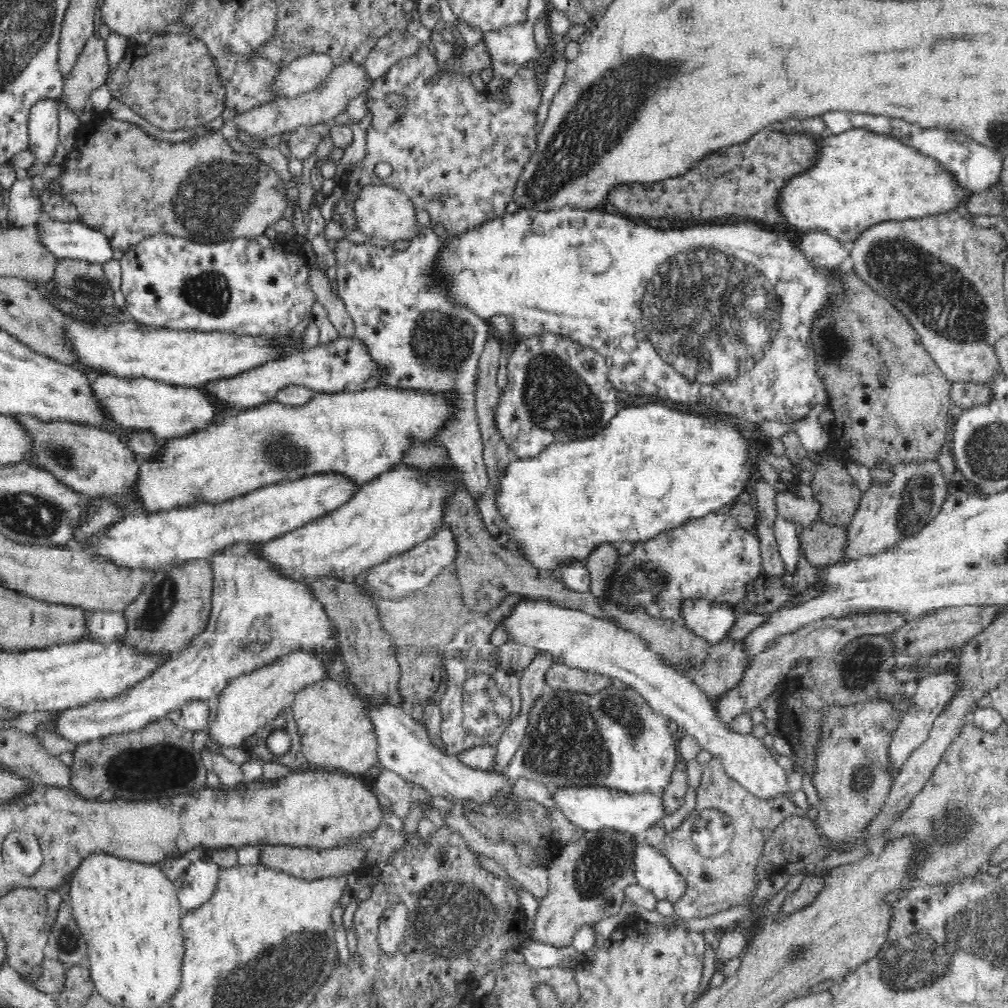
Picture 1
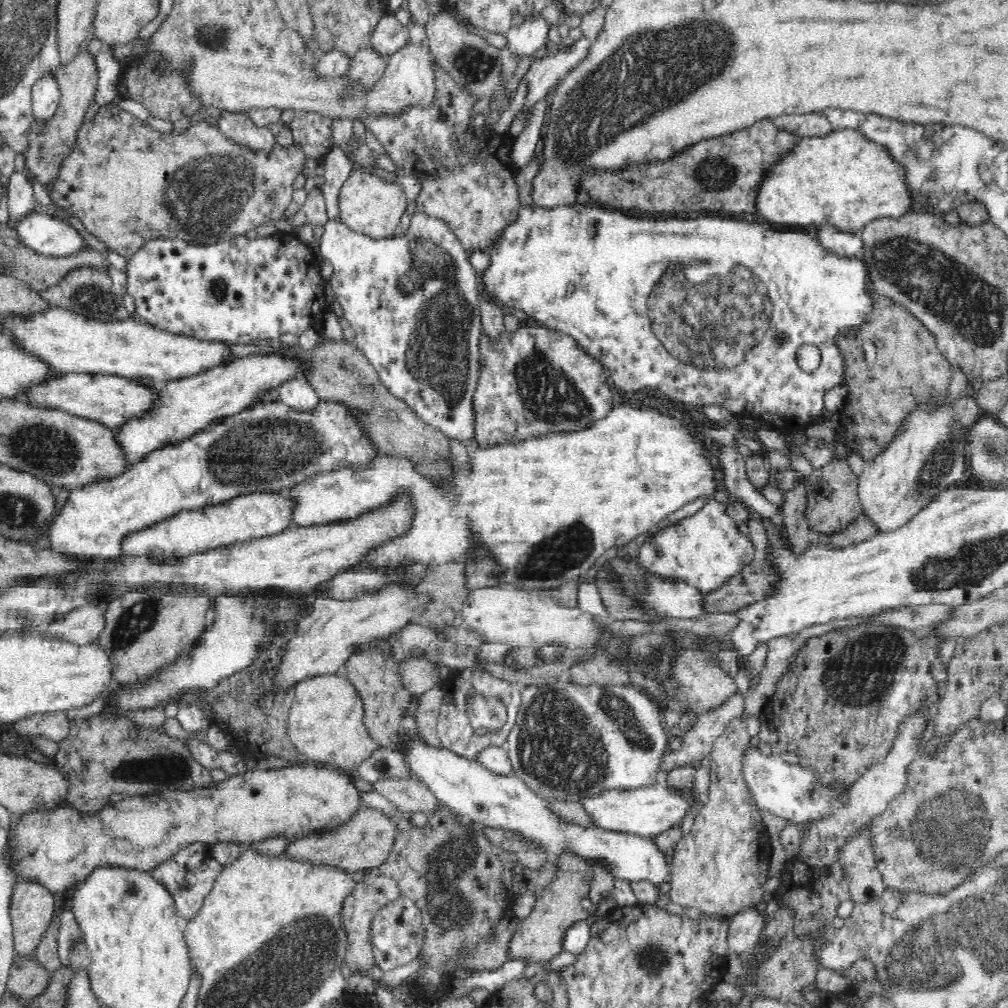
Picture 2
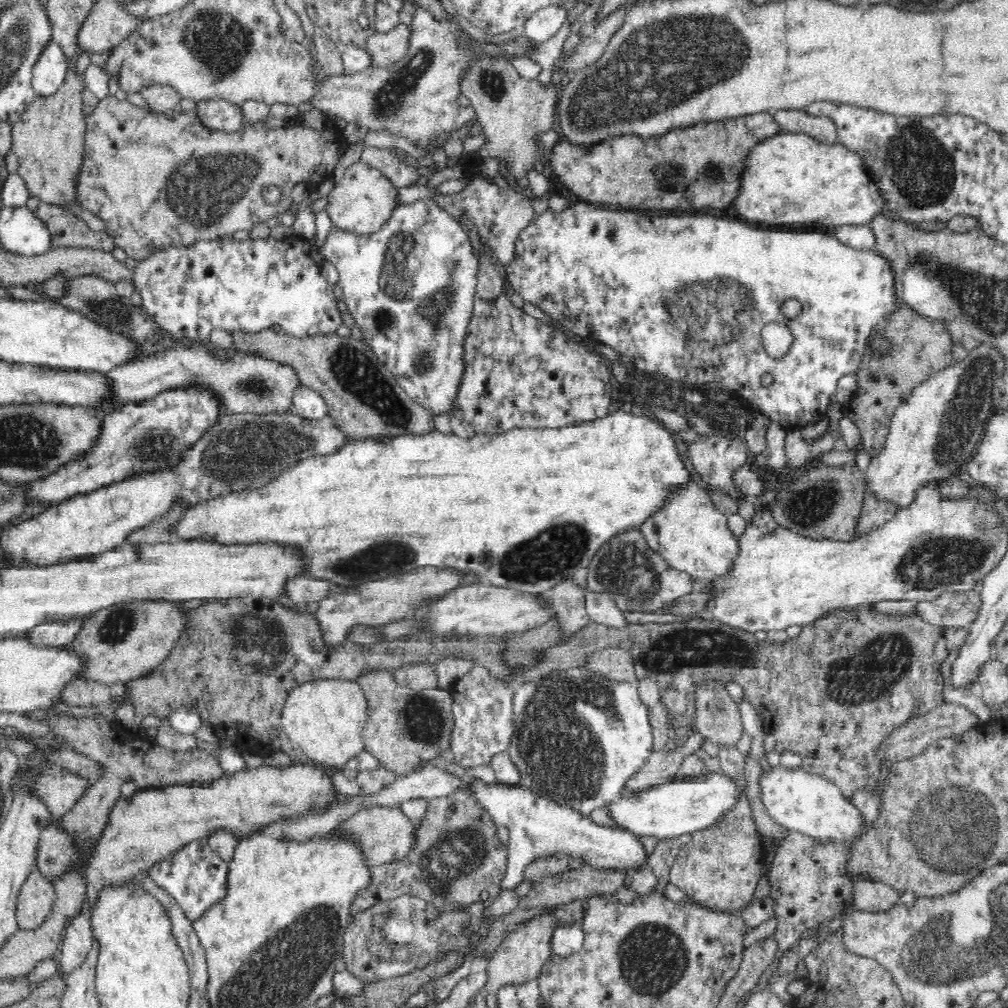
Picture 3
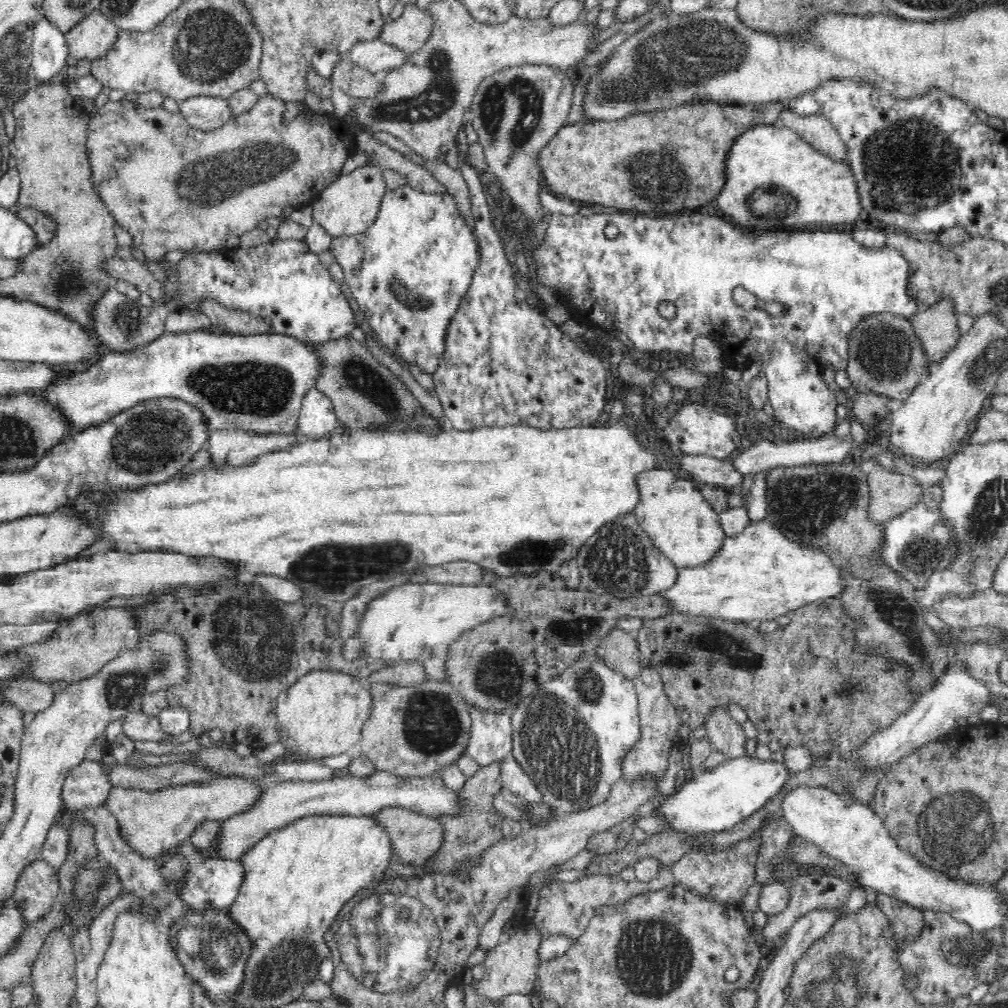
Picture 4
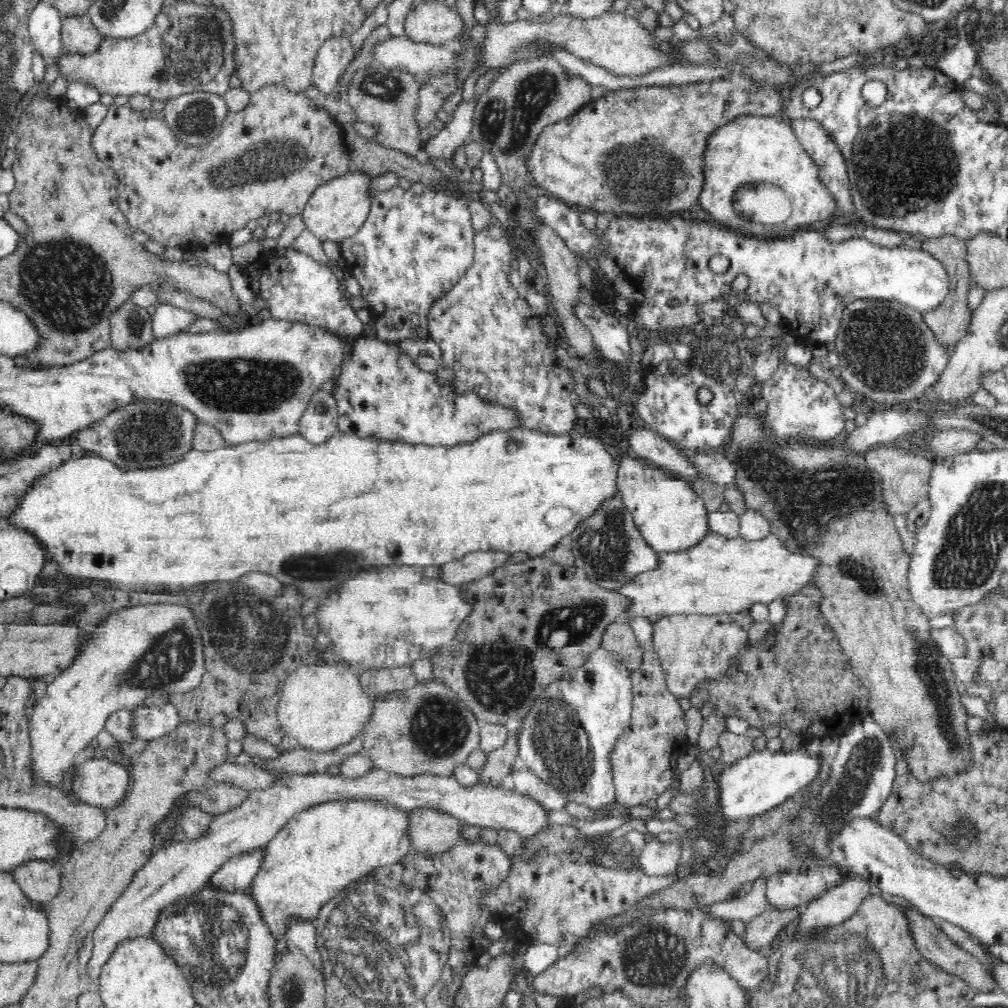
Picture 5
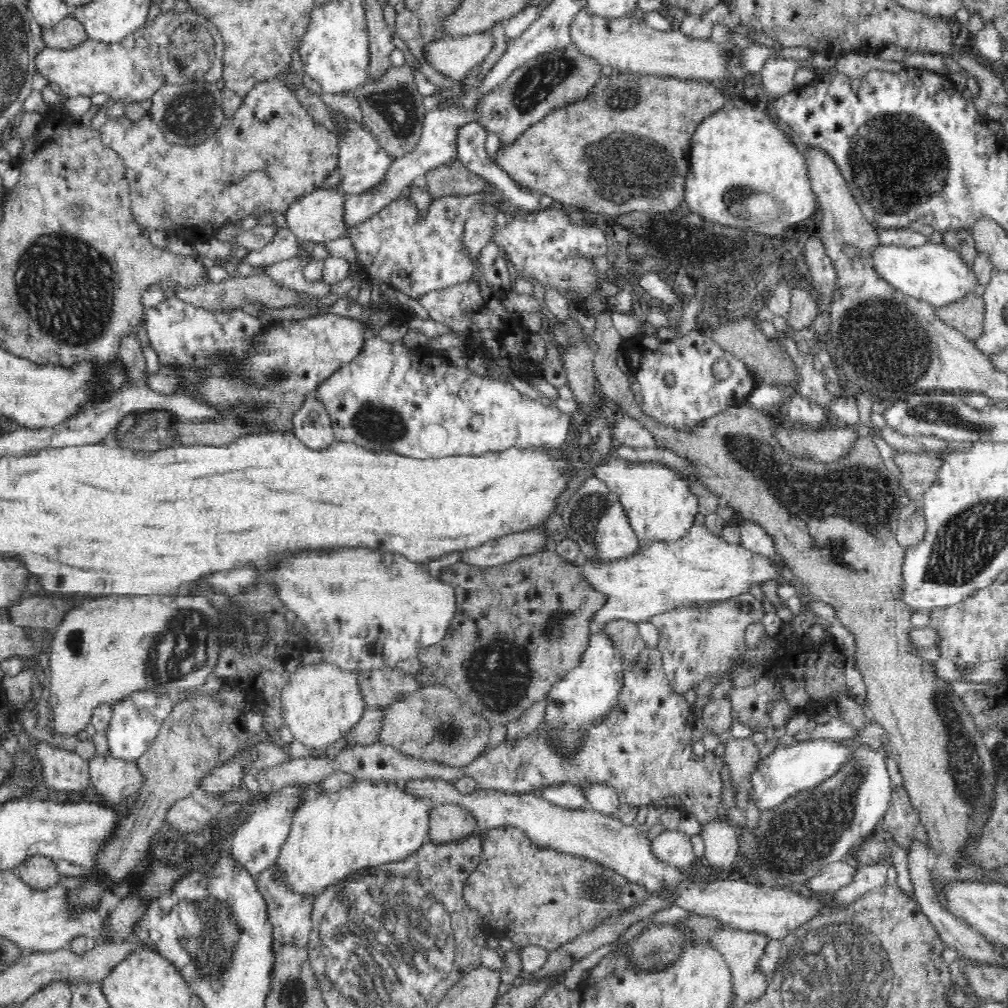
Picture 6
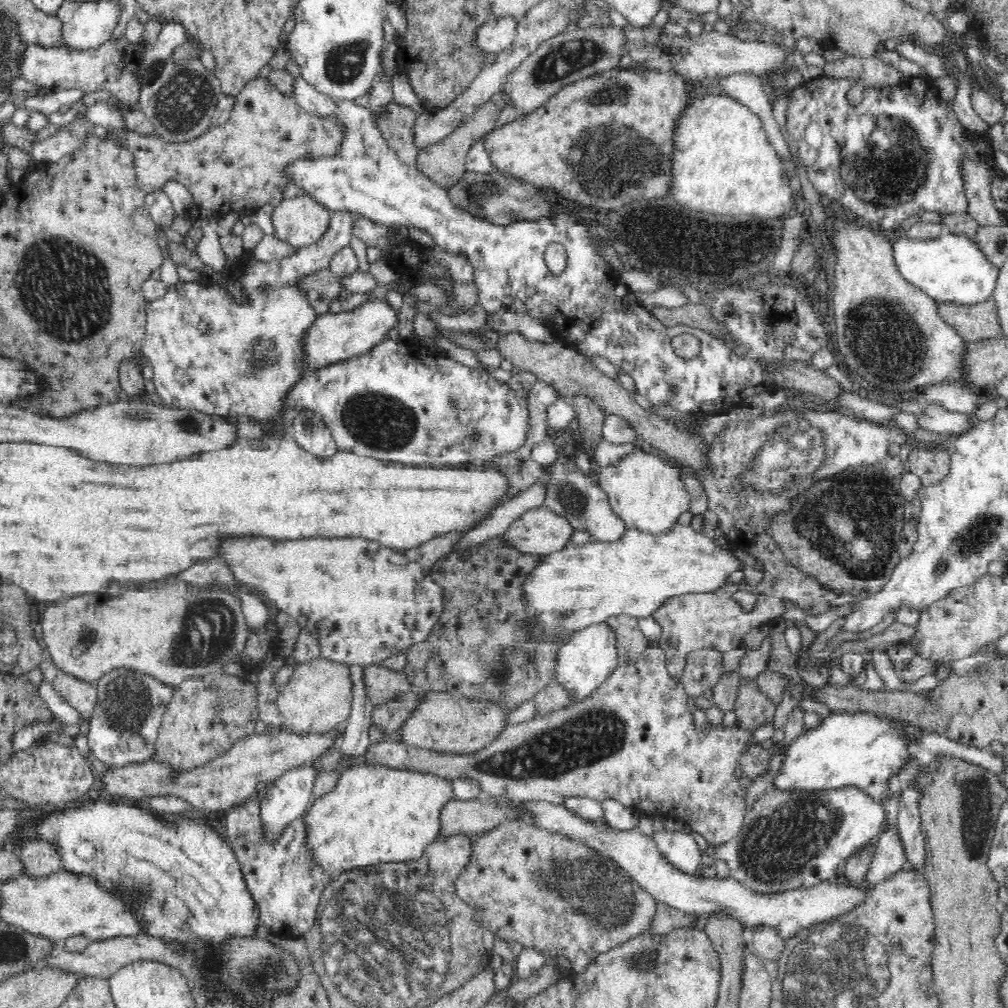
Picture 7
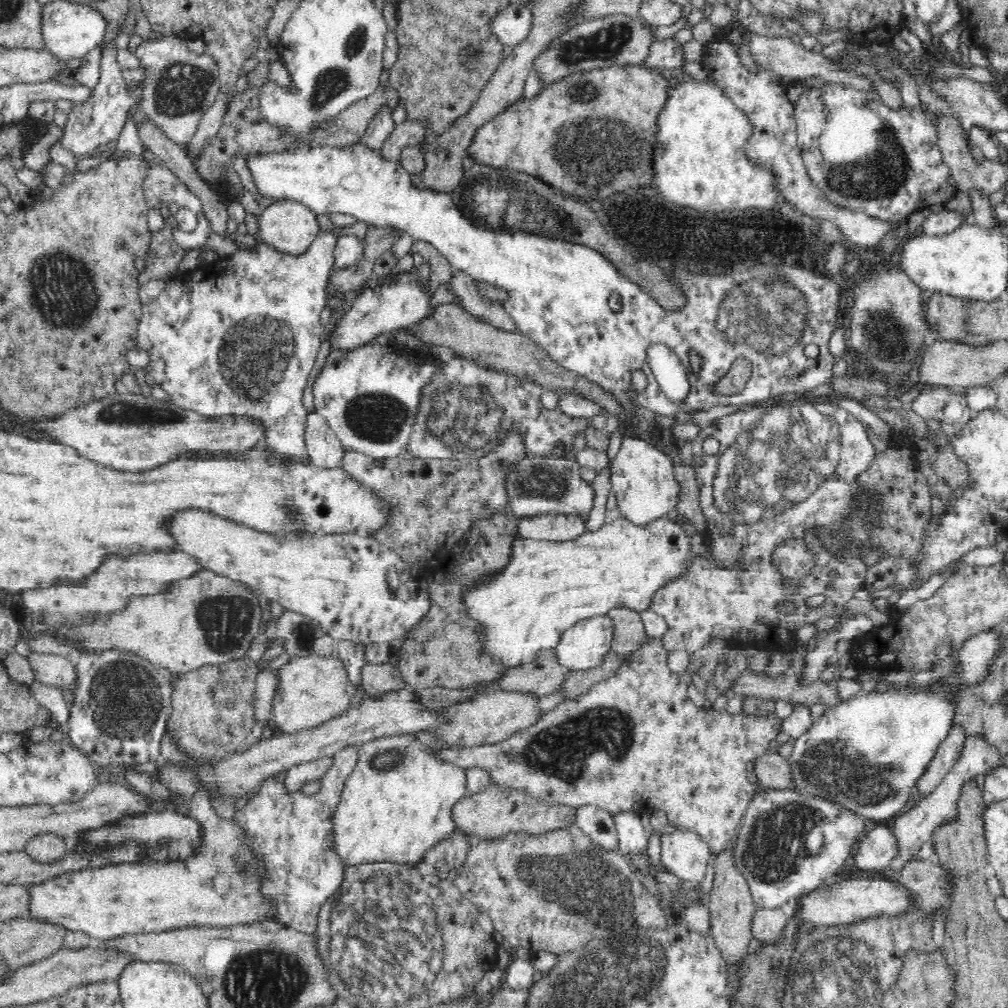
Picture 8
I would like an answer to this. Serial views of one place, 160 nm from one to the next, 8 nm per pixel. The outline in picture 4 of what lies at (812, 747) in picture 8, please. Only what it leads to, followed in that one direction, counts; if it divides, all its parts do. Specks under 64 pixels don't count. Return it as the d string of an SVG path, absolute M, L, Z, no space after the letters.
M746 755L726 758L712 770L700 770L698 776L682 788L678 785L672 794L664 797L654 814L665 816L670 830L687 834L724 831L756 814L772 798L782 795L791 775L787 764L780 760L760 760Z

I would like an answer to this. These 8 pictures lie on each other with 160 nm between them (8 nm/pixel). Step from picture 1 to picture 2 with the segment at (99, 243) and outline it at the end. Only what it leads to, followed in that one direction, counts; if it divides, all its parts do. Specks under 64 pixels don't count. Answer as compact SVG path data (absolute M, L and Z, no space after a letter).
M32 212L10 228L22 247L41 255L66 256L88 248L79 232L44 212Z

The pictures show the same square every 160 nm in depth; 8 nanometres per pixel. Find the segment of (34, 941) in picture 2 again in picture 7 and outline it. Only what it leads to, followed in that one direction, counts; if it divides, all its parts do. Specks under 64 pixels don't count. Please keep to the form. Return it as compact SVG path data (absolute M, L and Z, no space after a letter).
M26 838L19 844L18 853L22 857L26 874L43 877L63 869L62 857L54 843L42 838Z

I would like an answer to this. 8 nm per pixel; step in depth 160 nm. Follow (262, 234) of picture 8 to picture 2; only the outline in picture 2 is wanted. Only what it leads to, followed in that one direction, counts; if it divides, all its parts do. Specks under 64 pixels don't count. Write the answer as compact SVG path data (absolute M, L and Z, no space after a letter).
M362 168L350 171L338 193L340 208L339 220L353 232L374 239L388 238L395 235L407 208L404 188L393 179L382 179L364 172Z

